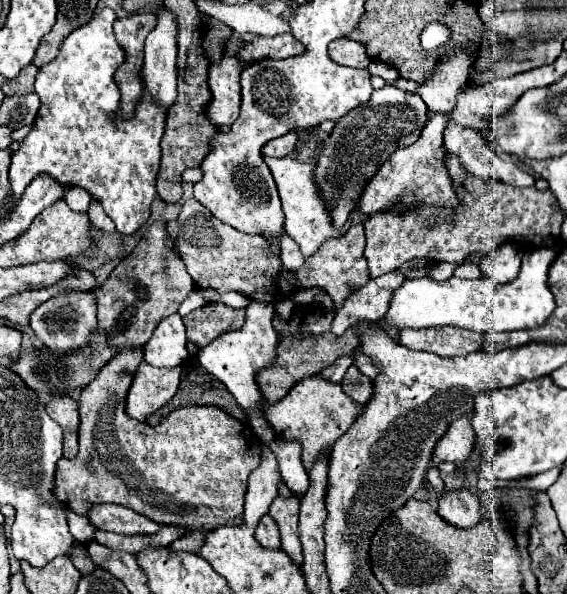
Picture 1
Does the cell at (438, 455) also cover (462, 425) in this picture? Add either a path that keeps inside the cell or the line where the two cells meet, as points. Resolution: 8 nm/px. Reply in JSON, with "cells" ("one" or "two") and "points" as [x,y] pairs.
{"cells":"one","points":[[456,443]]}

